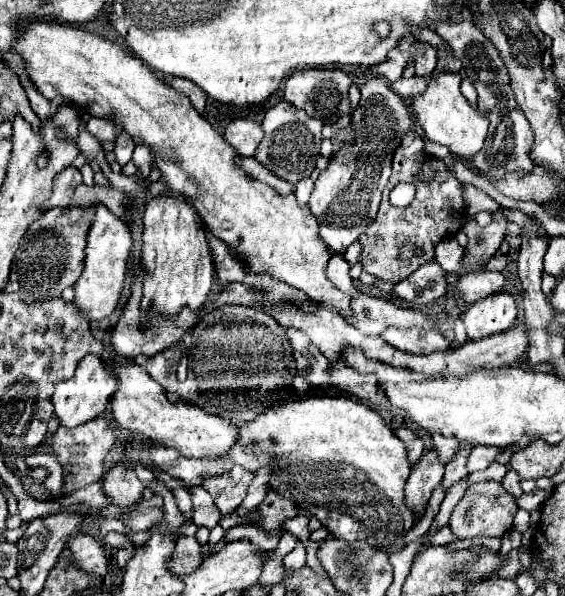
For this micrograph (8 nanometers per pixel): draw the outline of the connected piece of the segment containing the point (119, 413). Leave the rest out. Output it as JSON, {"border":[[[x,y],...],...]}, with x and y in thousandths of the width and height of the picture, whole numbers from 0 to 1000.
{"border":[[[200,611],[200,628],[207,634],[207,654],[196,664],[196,691],[214,718],[253,728],[271,742],[310,752],[324,765],[338,768],[359,768],[370,762],[391,765],[412,752],[419,738],[419,715],[409,705],[366,695],[359,685],[331,674],[303,678],[285,648],[260,628],[253,614]]]}

